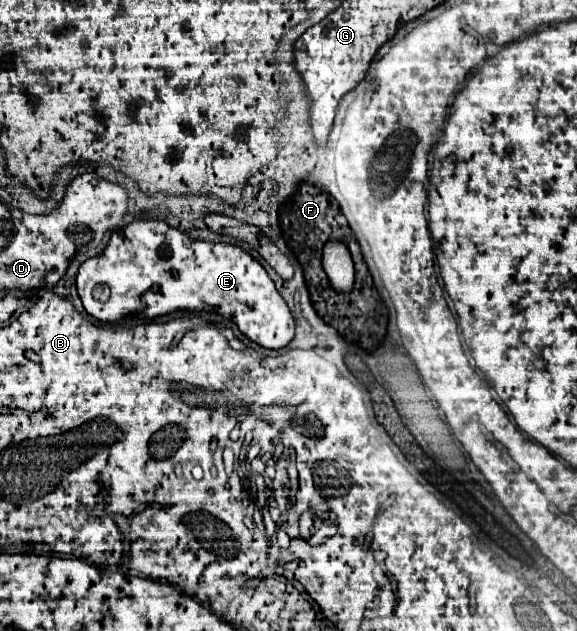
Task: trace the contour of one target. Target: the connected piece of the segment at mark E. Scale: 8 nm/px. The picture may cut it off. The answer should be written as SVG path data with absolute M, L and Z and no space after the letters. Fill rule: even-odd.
M133 221L115 231L107 249L97 257L87 259L79 267L77 291L85 311L97 321L105 323L117 323L127 315L155 319L173 311L215 311L217 315L231 319L245 337L267 349L281 349L295 335L295 321L287 303L275 289L275 283L269 279L267 271L249 253L235 245L193 241L163 221ZM97 283L107 283L111 287L111 297L107 303L97 303L93 299L91 289Z

